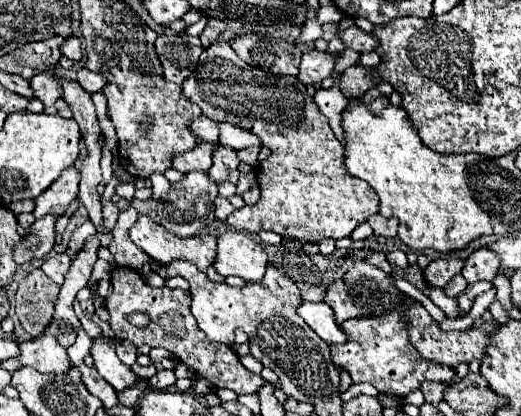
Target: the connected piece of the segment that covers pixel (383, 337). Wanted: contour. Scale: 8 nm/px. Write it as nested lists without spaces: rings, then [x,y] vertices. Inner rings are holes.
[[[392,311],[380,317],[366,317],[366,319],[350,319],[340,325],[348,335],[344,345],[332,347],[332,359],[336,367],[350,373],[354,383],[372,383],[382,393],[392,393],[398,397],[406,397],[408,393],[420,389],[424,381],[438,381],[450,383],[454,377],[452,367],[438,367],[426,363],[414,347],[410,347],[406,335],[406,317],[402,311]]]

